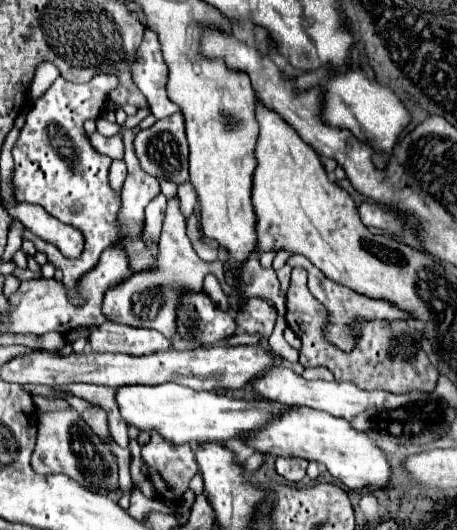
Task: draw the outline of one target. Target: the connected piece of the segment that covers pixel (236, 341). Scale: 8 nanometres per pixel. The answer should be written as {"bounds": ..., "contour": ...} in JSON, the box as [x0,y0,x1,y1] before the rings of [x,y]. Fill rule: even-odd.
{"bounds":[225,334,261,346],"contour":[[[235,334],[234,336],[231,336],[230,338],[227,338],[225,342],[232,346],[238,346],[238,345],[257,345],[261,339],[260,334]]]}

